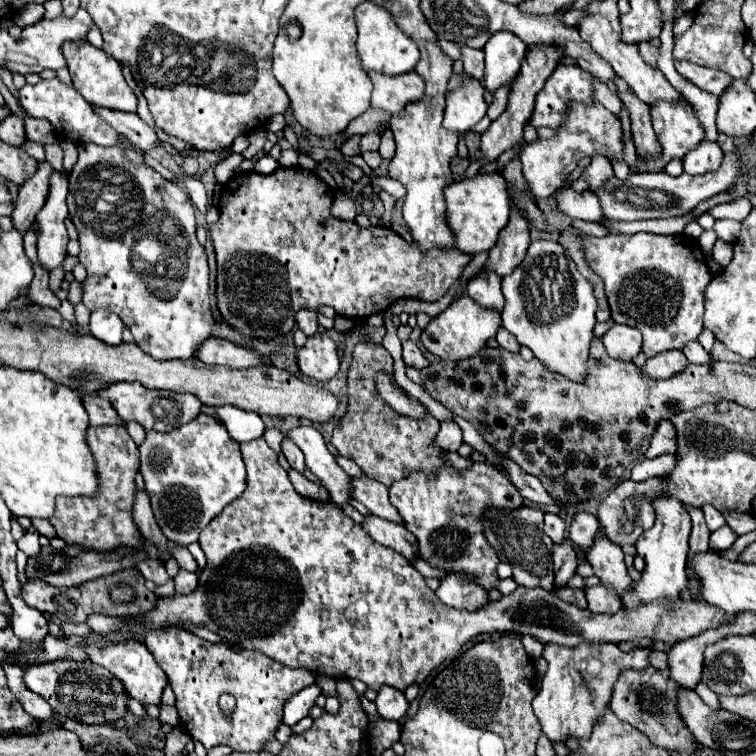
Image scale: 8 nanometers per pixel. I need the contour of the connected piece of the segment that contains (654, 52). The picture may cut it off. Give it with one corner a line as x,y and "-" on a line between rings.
640,42
640,44
638,44
638,48
640,48
642,58
644,58
648,64
656,66
656,60
658,60
658,48
656,48
656,46
652,46
652,44
648,44
648,42

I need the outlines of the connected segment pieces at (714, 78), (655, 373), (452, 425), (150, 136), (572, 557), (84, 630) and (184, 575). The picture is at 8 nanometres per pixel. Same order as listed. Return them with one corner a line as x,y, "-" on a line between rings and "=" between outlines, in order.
674,62
674,66
676,66
676,70
682,78
692,82
700,90
716,94
716,96
722,94
732,82
732,76
728,76
726,72
720,72
720,70
702,68
702,66
696,66
696,64
690,64
690,62
682,62
682,64
=
670,350
654,358
648,358
648,362
642,366
642,372
650,378
670,378
672,374
680,372
686,366
688,366
686,356
680,350
=
442,422
440,426
440,432
436,436
436,444
440,448
444,448
446,452
456,452
462,444
462,430
456,422
=
94,106
94,112
98,112
98,116
102,116
106,120
106,124
110,124
118,134
126,136
138,148
148,152
148,150
152,150
158,144
156,132
148,124
144,124
138,114
114,112
114,110
96,108
96,106
=
564,540
560,544
554,544
552,548
552,562
554,562
554,574
556,574
556,586
566,584
578,566
578,556
570,540
=
61,623
61,628
68,636
87,637
93,634
92,629
84,623
=
180,570
178,576
174,578
174,582
176,582
176,594
190,594
198,586
198,576
194,572

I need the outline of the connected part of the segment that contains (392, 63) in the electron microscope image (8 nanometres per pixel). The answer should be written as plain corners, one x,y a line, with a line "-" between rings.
362,2
354,10
354,16
356,16
356,26
358,26
356,46
358,46
360,60
362,60
362,68
366,72
376,70
376,72
382,72
388,76
396,76
396,74
402,74
406,70
414,70
414,66
420,58
420,52
418,52
414,40
410,40
410,36
406,36
396,26
392,14
386,8
378,6
374,2

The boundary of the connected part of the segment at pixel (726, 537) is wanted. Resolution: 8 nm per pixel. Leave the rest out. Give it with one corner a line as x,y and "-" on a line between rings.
724,524
722,528
718,528
716,532
710,534
710,548
716,552
728,550
736,542
736,538
738,538
738,534
728,524

